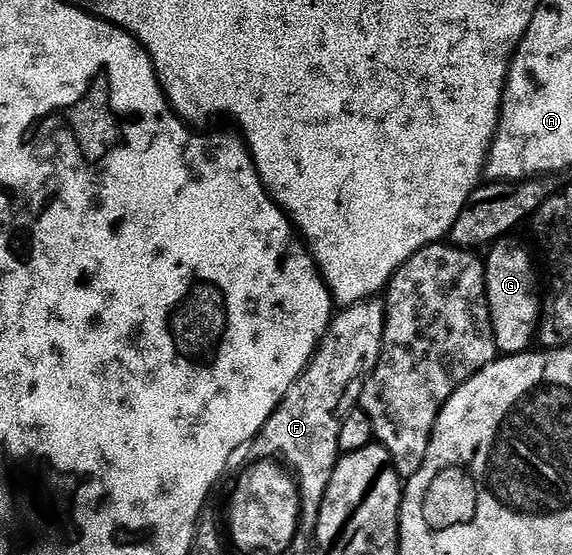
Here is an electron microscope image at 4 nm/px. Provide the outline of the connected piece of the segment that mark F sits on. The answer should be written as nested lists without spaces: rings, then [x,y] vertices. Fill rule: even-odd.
[[[369,300],[359,302],[357,306],[341,309],[333,317],[328,330],[324,333],[323,340],[312,357],[308,367],[304,369],[300,378],[284,394],[280,406],[270,416],[268,423],[257,432],[255,438],[242,448],[234,448],[231,460],[233,467],[243,467],[245,464],[255,463],[257,460],[276,460],[280,457],[281,463],[289,462],[296,469],[295,477],[298,485],[305,495],[312,496],[322,492],[331,482],[331,476],[336,468],[336,463],[342,457],[340,449],[340,433],[344,423],[344,415],[349,409],[348,401],[359,395],[363,385],[372,376],[376,369],[380,353],[384,350],[384,302]]]

